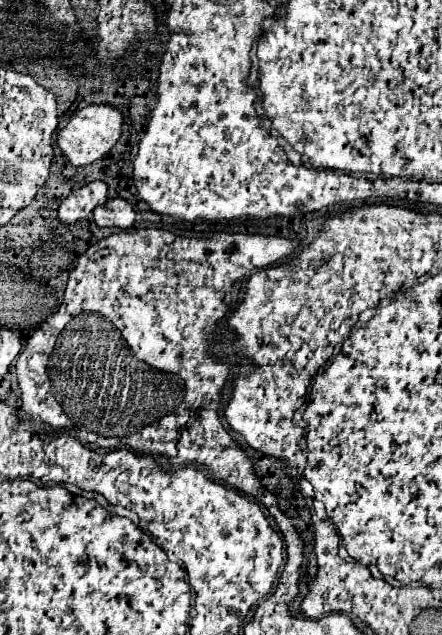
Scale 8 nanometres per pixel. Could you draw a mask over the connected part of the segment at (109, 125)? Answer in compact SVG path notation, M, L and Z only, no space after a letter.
M109 105L83 107L81 111L77 111L71 117L67 127L63 127L59 131L57 145L61 147L61 151L65 153L69 163L73 163L77 167L89 165L89 163L101 159L105 153L109 153L109 149L117 143L117 139L121 135L121 123L123 123L123 115L117 109L109 107Z

